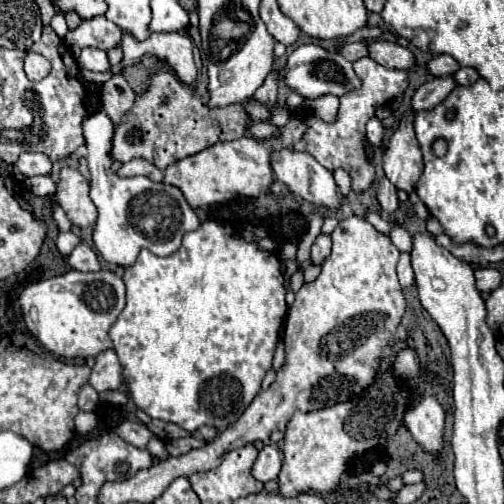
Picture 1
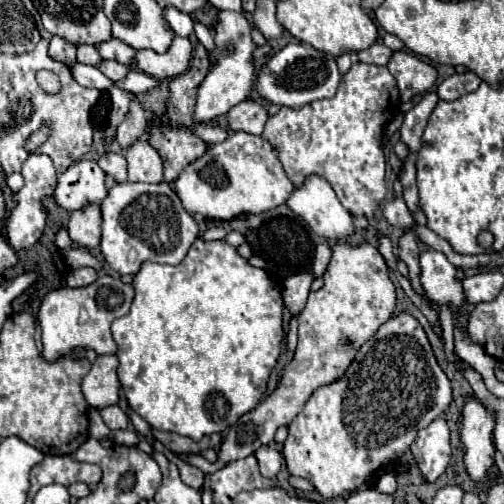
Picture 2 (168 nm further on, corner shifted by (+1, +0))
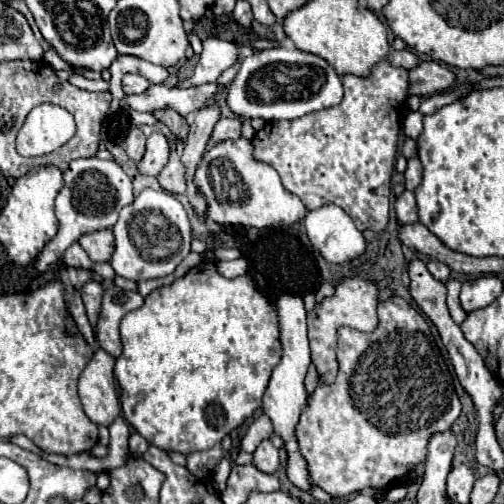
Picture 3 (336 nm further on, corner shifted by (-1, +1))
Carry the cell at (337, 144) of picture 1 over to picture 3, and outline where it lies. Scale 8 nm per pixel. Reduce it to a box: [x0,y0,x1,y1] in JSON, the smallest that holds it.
[253,60,409,232]

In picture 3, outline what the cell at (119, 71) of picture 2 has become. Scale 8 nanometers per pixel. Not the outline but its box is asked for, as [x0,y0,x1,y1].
[123,74,149,94]

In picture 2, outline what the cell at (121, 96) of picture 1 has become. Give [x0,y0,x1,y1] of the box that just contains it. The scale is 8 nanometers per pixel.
[117,101,147,149]

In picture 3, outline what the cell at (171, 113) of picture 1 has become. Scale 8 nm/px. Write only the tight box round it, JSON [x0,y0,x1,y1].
[159,140,187,194]

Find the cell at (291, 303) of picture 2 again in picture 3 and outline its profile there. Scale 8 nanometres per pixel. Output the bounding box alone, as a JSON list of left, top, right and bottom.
[263,294,311,490]

